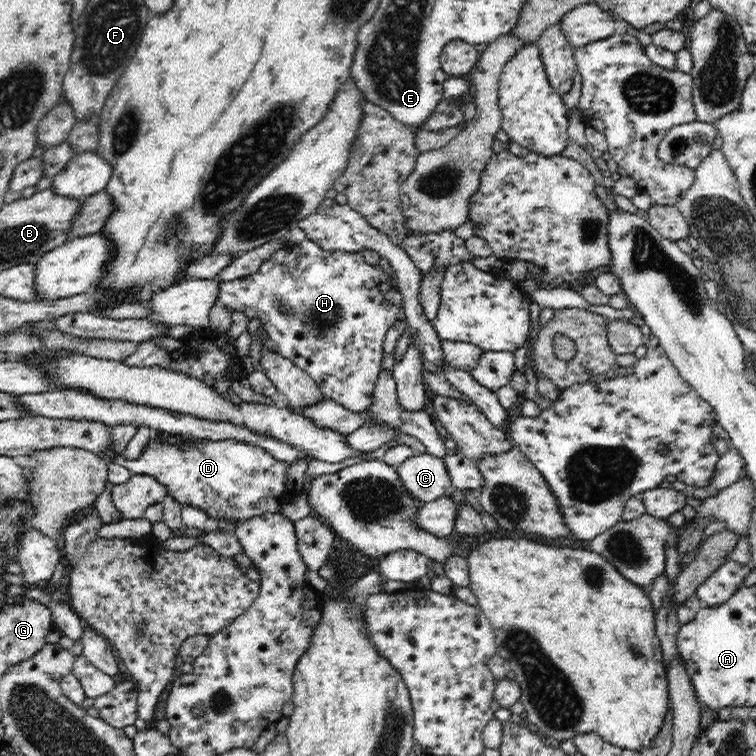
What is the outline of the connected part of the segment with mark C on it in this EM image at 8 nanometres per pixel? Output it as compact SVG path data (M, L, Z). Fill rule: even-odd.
M430 453L415 454L413 457L407 458L396 467L396 473L398 473L398 479L400 479L400 483L404 485L404 489L408 491L408 494L422 503L444 497L444 492L449 487L453 488L448 471L446 471L446 465L444 465L444 459L435 457Z

